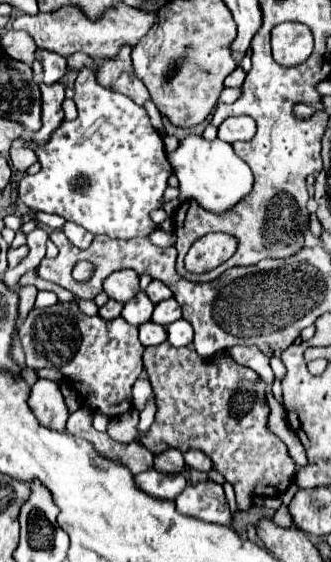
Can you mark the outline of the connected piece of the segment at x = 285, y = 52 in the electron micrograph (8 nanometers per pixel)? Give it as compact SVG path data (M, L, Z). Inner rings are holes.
M282 22L272 30L272 56L278 64L296 66L312 52L310 28L300 22Z

